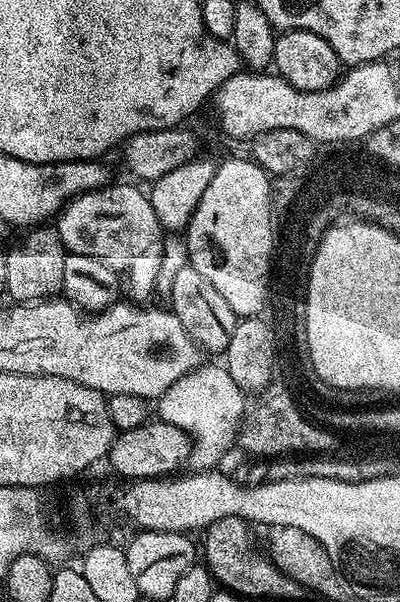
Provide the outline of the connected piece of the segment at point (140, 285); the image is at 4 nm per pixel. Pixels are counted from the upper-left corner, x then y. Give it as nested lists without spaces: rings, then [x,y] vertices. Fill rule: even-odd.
[[[114,185],[96,189],[94,192],[82,193],[71,199],[57,216],[56,228],[68,253],[90,255],[91,258],[98,258],[105,262],[118,275],[125,275],[124,273],[128,272],[134,275],[130,279],[131,300],[136,303],[144,303],[147,302],[144,300],[156,289],[156,273],[161,269],[166,235],[144,191],[141,192],[132,185]]]

